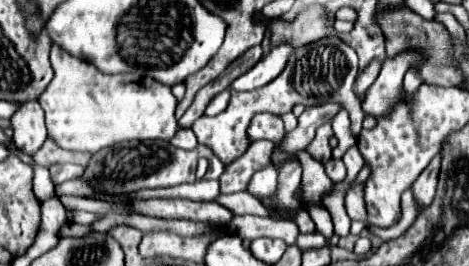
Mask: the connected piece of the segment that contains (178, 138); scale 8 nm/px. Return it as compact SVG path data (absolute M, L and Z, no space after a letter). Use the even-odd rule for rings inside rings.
M190 127L186 129L178 129L178 133L174 135L174 139L170 141L174 147L182 147L182 149L196 149L198 141L194 137L194 131Z

